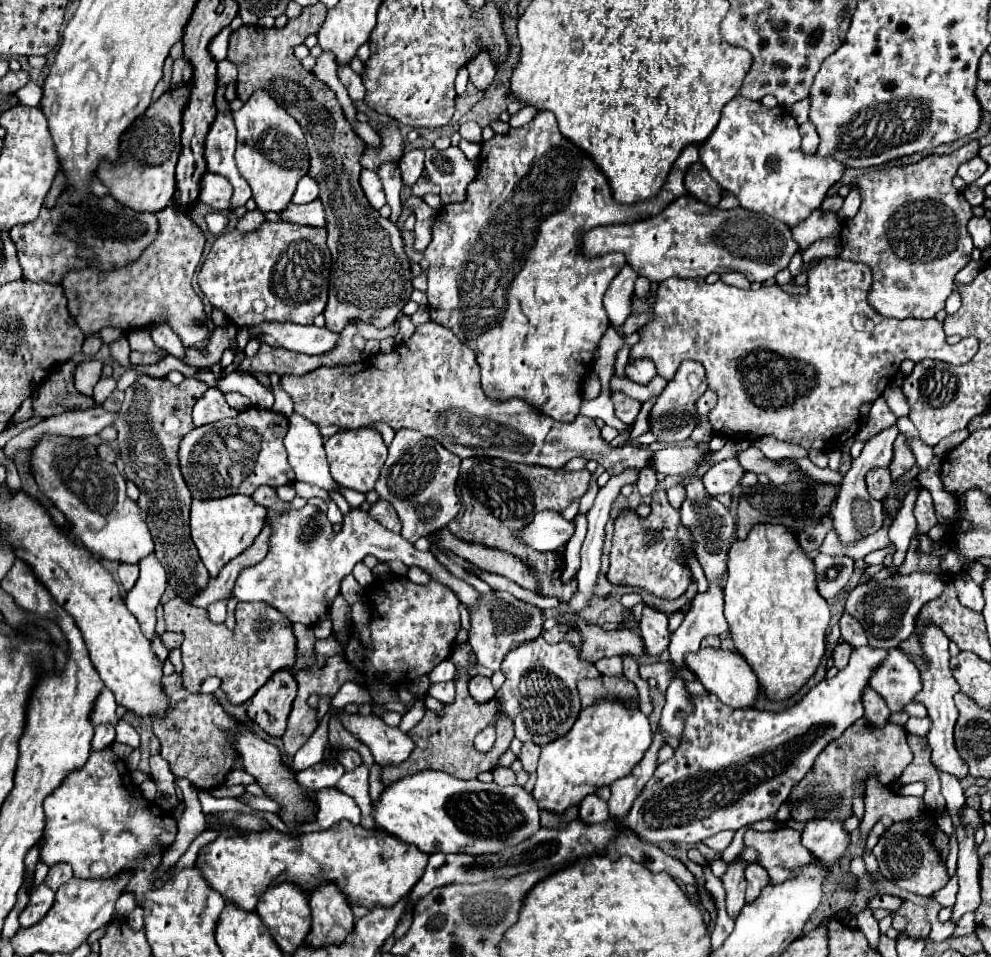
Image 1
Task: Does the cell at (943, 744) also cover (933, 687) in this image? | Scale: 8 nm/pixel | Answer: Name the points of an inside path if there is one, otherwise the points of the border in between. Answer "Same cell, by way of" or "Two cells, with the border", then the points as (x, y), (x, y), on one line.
Same cell, by way of (943, 715)

